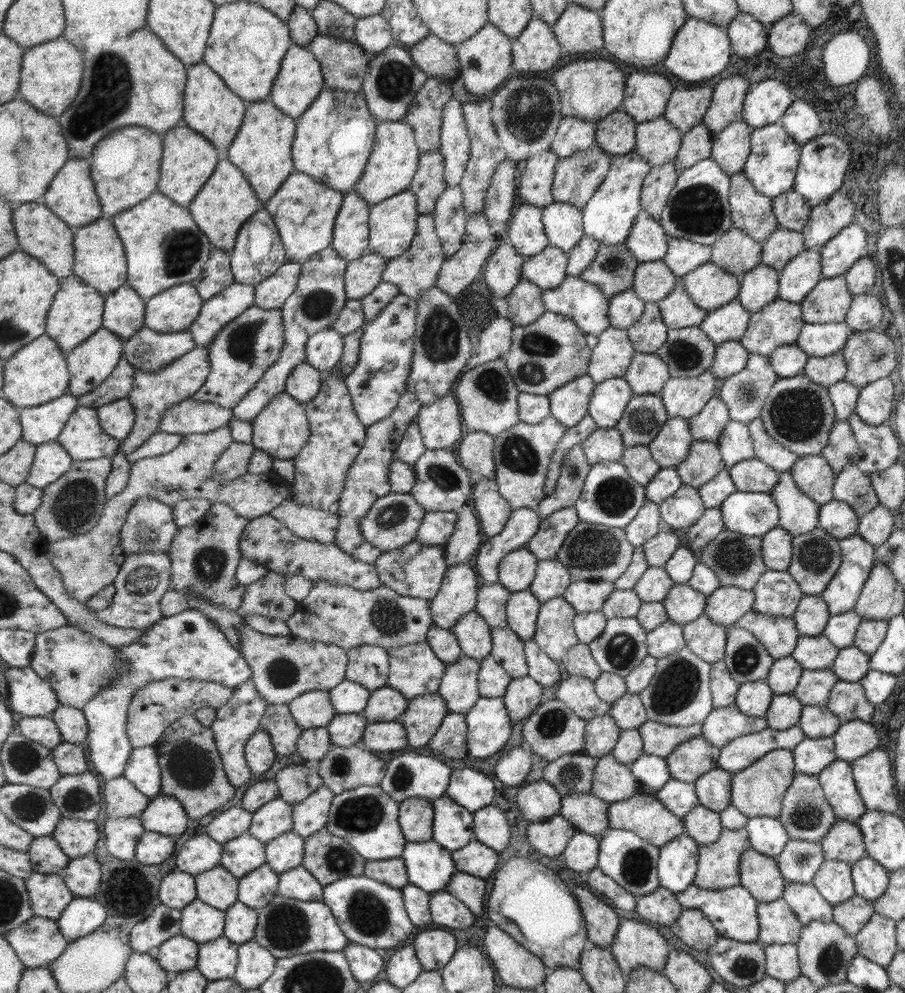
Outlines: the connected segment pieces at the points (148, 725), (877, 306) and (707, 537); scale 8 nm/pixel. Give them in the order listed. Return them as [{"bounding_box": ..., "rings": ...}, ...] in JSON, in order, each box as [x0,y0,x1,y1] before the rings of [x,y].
[{"bounding_box":[127,677,235,748],"rings":[[[175,677],[151,681],[134,694],[128,710],[127,732],[131,744],[134,748],[154,745],[175,721],[194,715],[206,707],[218,710],[225,706],[234,694],[235,691],[231,687],[213,681]]]},{"bounding_box":[844,292,882,331],"rings":[[[867,292],[861,295],[853,295],[844,323],[853,331],[869,330],[879,324],[882,317],[882,307],[882,302]]]},{"bounding_box":[683,508,723,555],"rings":[[[705,508],[703,517],[689,530],[683,532],[683,539],[687,546],[699,555],[703,548],[723,530],[719,510]]]}]

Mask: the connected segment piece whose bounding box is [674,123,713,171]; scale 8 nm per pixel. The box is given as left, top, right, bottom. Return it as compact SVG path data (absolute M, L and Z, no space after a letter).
M701 123L686 132L678 158L674 161L679 171L687 170L702 162L703 159L709 158L709 150L713 150L711 148L711 134L709 134L709 131Z

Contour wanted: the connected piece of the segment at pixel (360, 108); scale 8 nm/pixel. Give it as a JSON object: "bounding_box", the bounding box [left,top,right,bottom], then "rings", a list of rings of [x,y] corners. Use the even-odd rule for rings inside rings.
{"bounding_box":[292,86,377,194],"rings":[[[326,86],[314,104],[307,109],[307,112],[296,119],[297,134],[292,152],[296,171],[311,175],[313,178],[318,179],[320,183],[325,183],[344,194],[355,190],[355,185],[362,179],[365,172],[365,166],[337,164],[337,158],[329,150],[329,140],[331,140],[333,132],[339,130],[339,126],[349,122],[351,118],[363,118],[363,122],[367,124],[365,128],[373,130],[373,140],[376,140],[375,126],[377,126],[377,122],[371,116],[370,107],[364,93],[362,91],[345,91]],[[331,164],[337,164],[337,166],[331,166]]]}

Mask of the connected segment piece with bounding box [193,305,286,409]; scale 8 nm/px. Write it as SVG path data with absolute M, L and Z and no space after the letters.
M251 306L245 313L231 321L219 333L216 341L208 347L212 368L210 376L193 398L234 409L282 356L286 344L285 332L281 309Z

